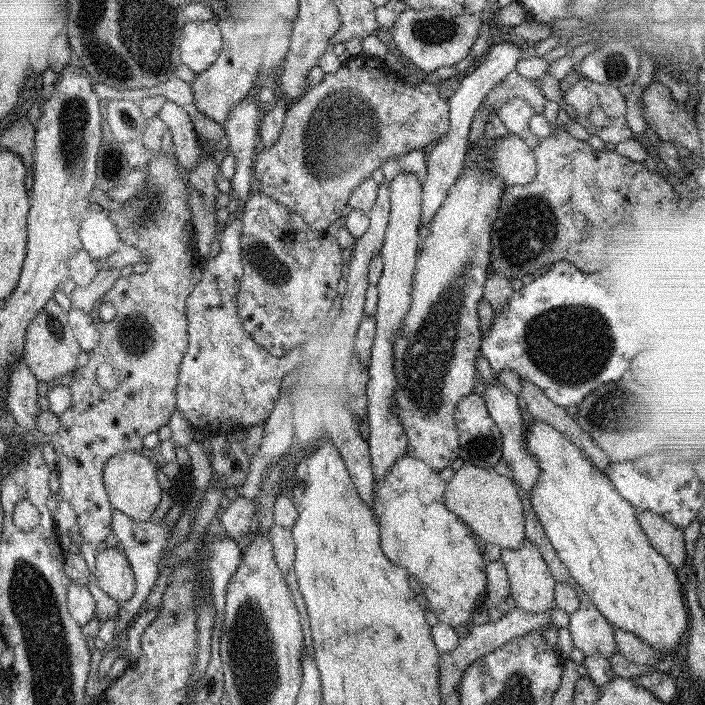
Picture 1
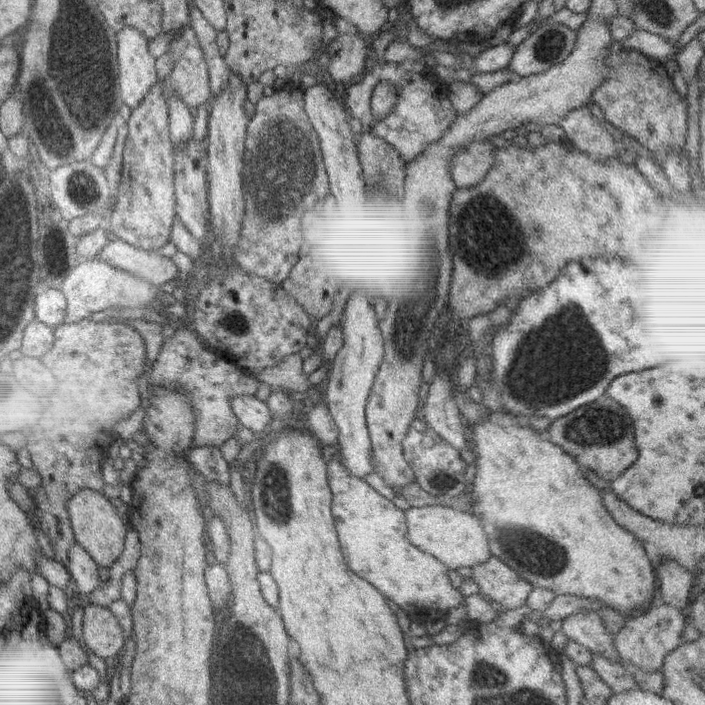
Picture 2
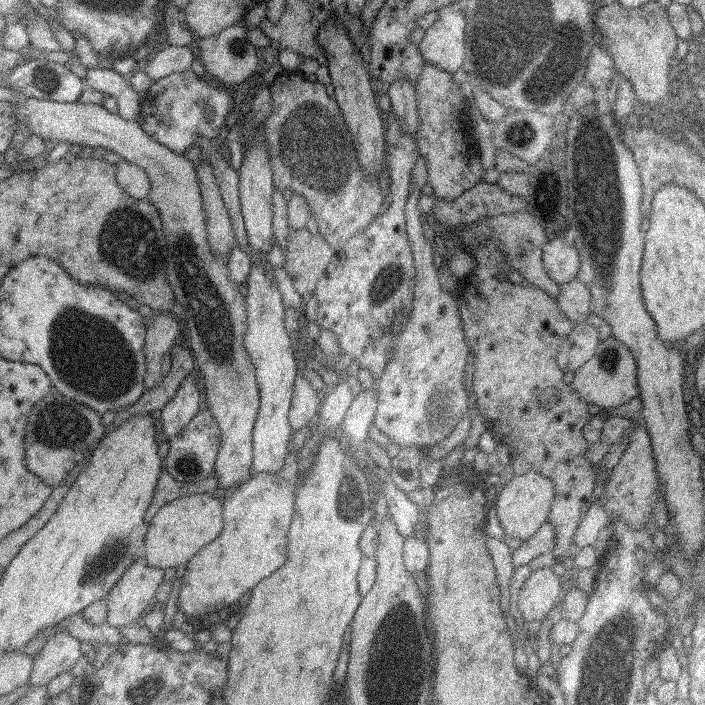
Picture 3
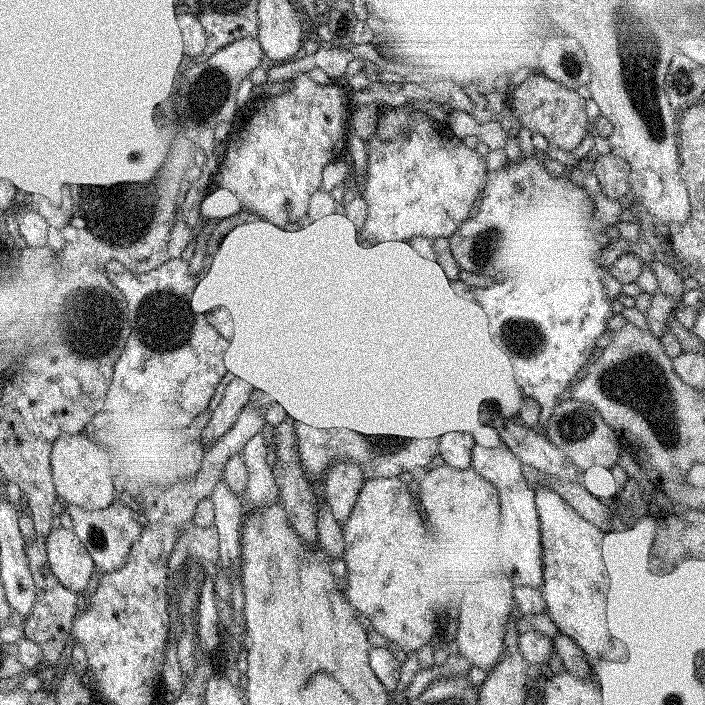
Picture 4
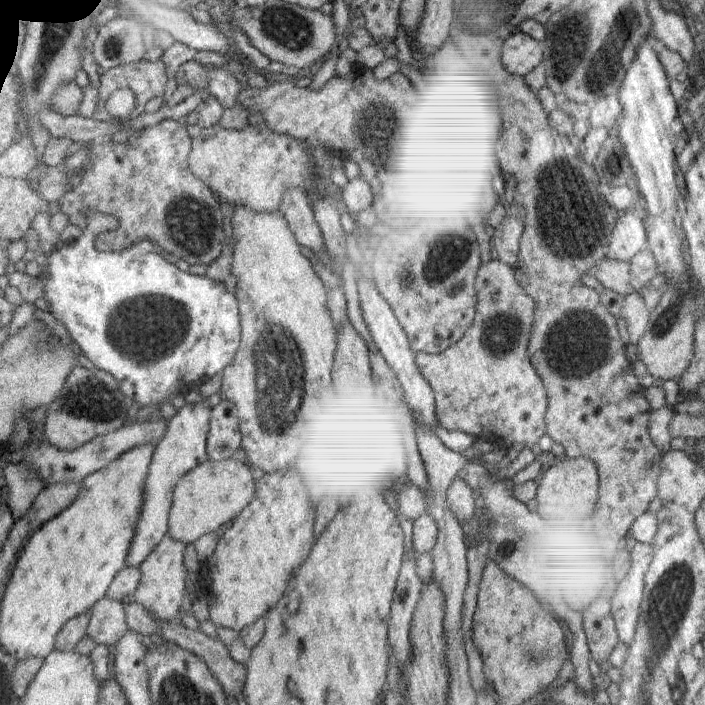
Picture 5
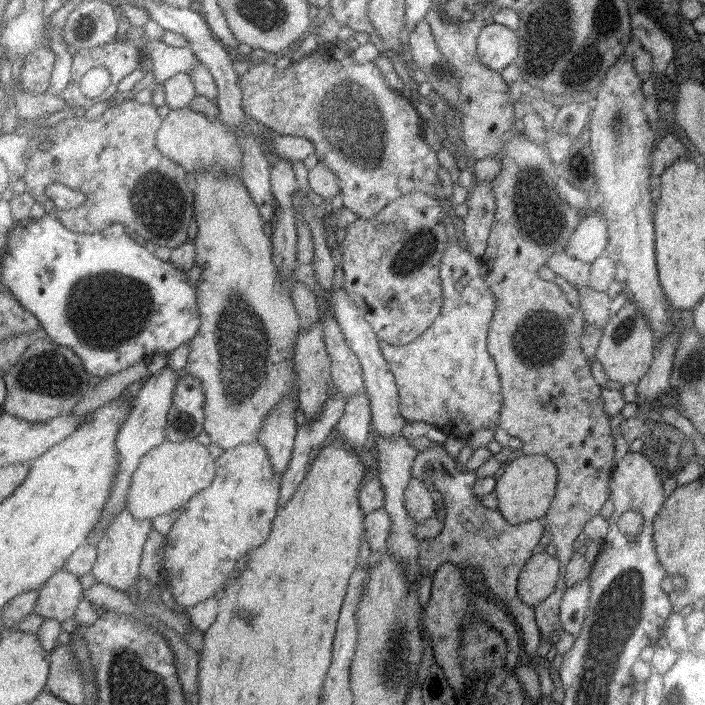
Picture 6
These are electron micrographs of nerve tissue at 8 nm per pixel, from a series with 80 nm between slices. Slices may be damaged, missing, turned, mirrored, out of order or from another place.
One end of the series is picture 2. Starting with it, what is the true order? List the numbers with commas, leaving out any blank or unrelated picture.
2, 3, 1, 6, 5, 4

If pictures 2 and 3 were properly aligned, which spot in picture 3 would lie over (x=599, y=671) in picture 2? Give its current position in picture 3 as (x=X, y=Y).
(x=44, y=699)

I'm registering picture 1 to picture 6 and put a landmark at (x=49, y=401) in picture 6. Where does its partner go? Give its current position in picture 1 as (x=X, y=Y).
(x=616, y=439)

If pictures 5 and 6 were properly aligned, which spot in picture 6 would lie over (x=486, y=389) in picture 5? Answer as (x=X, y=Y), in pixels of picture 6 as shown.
(x=448, y=381)

